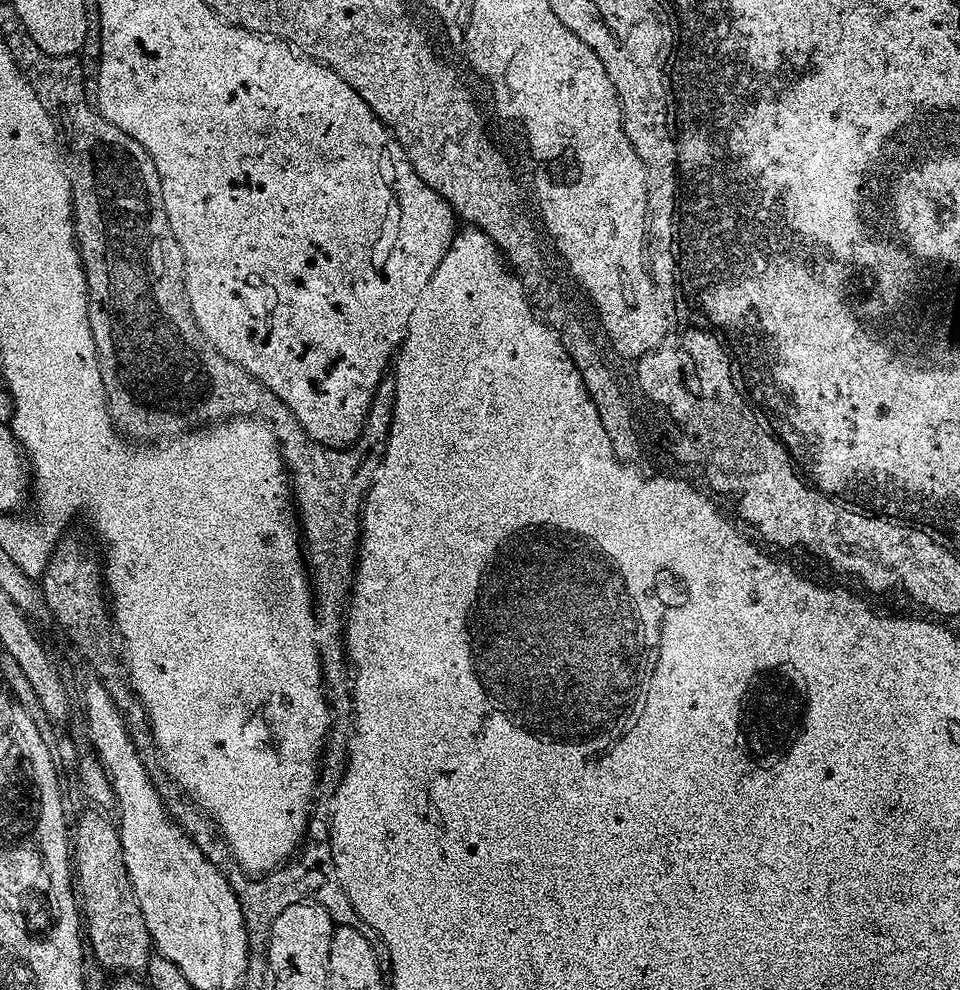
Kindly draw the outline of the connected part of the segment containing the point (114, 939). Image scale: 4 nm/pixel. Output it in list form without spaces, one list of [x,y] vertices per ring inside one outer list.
[[[96,812],[86,813],[76,824],[74,884],[78,889],[82,924],[92,934],[99,967],[104,972],[143,973],[148,966],[148,957],[154,952],[152,939],[146,930],[146,918],[142,918],[138,898],[134,898],[126,874],[117,825]]]

